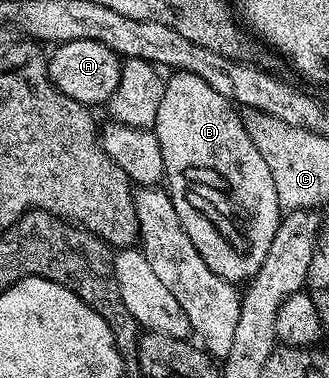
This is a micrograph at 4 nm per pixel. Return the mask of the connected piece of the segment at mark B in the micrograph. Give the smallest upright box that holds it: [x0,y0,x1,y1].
[153,71,281,285]

